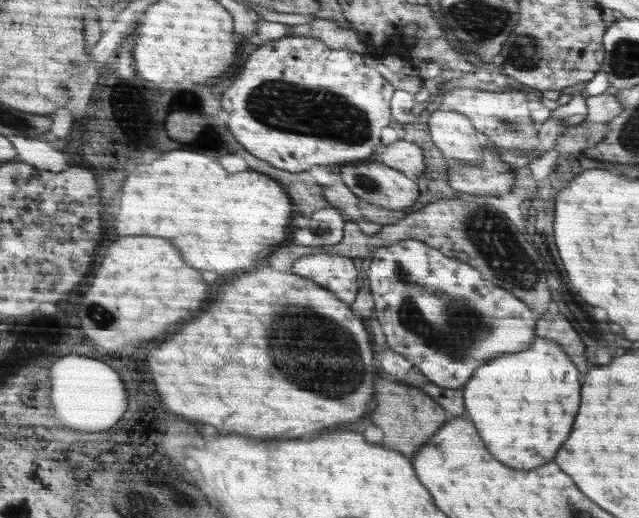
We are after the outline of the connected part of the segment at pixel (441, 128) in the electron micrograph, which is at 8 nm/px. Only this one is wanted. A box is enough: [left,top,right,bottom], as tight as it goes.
[428,105,483,164]

